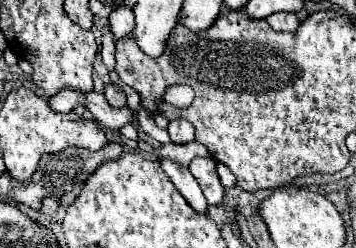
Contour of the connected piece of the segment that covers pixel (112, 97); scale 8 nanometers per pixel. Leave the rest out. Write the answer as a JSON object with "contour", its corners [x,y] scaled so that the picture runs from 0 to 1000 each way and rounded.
{"contour":[[[326,339],[298,347],[292,387],[298,387],[303,419],[320,427],[320,435],[360,435],[360,419],[354,419],[354,379],[348,379],[348,363],[343,363],[337,347],[326,347]]]}

